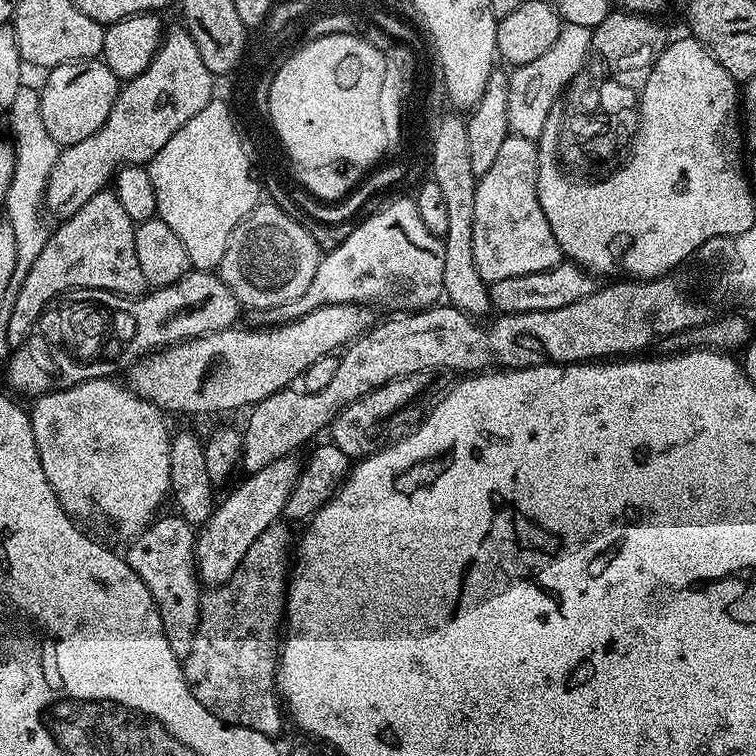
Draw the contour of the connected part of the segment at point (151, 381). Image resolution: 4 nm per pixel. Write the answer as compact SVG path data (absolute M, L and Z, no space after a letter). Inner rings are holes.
M327 304L315 308L291 322L281 322L265 327L265 332L254 328L233 326L226 330L211 332L193 340L181 340L166 348L158 348L131 365L126 383L132 391L152 404L157 404L165 413L171 412L232 412L235 408L251 409L253 404L265 400L270 394L283 392L291 380L299 381L312 363L323 356L331 356L337 350L357 340L377 323L373 309L367 304Z

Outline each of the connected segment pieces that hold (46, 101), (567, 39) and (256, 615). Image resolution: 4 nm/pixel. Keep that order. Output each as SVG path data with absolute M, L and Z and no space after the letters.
M100 58L60 64L47 69L45 76L48 77L44 84L39 85L42 123L46 125L50 138L61 146L82 142L82 138L90 138L90 134L97 132L106 122L110 106L114 106L122 87L110 66Z
M561 23L560 33L554 46L546 50L535 62L519 65L509 75L509 133L522 138L539 141L552 120L552 107L556 99L565 95L572 80L588 63L588 51L592 41L592 29L586 26L574 26Z
M277 522L271 524L262 534L258 534L254 546L250 546L250 550L246 550L246 558L242 558L239 570L236 571L226 583L209 587L207 591L201 595L199 620L195 624L193 645L190 649L189 656L182 660L184 677L188 683L188 688L194 694L194 698L198 698L198 702L202 702L202 706L206 706L206 710L210 710L210 714L214 714L219 720L227 724L237 724L243 728L258 730L262 734L273 738L279 737L279 732L284 728L284 720L286 724L286 712L282 707L282 701L276 690L276 662L278 659L278 633L281 631L282 621L284 619L286 585L290 575L290 549L294 544L294 536L288 533L287 527L289 528L287 523Z

